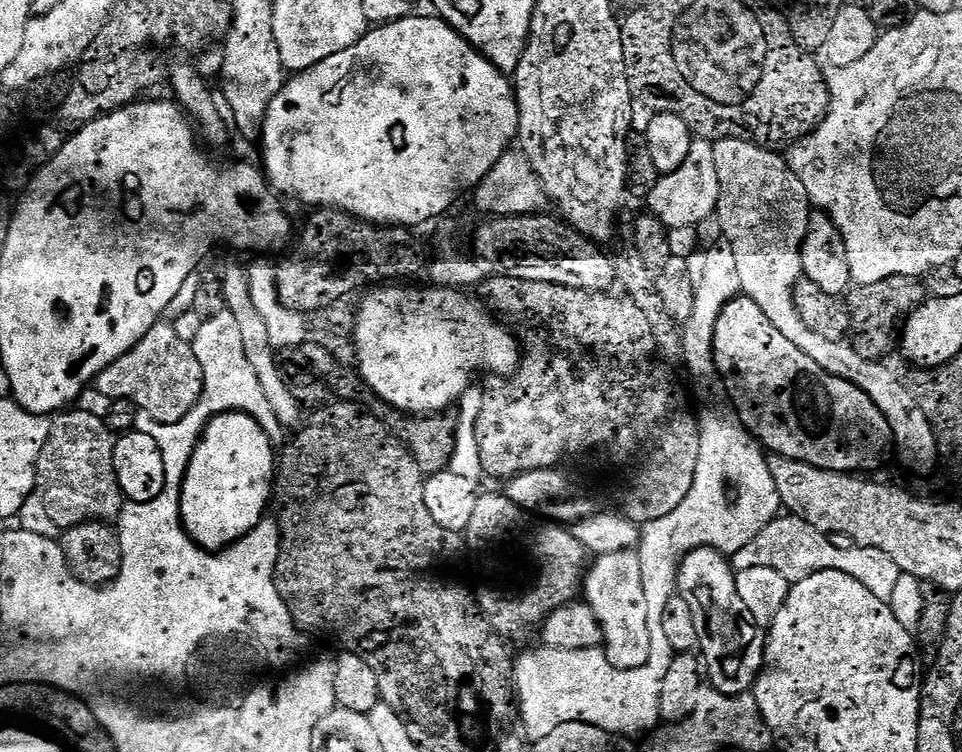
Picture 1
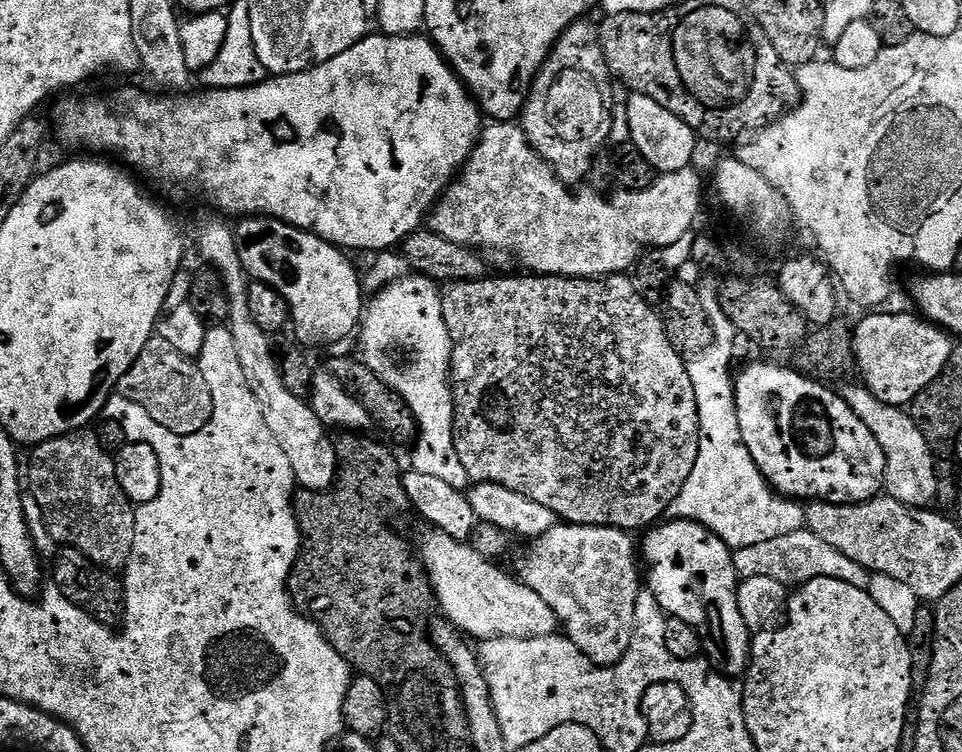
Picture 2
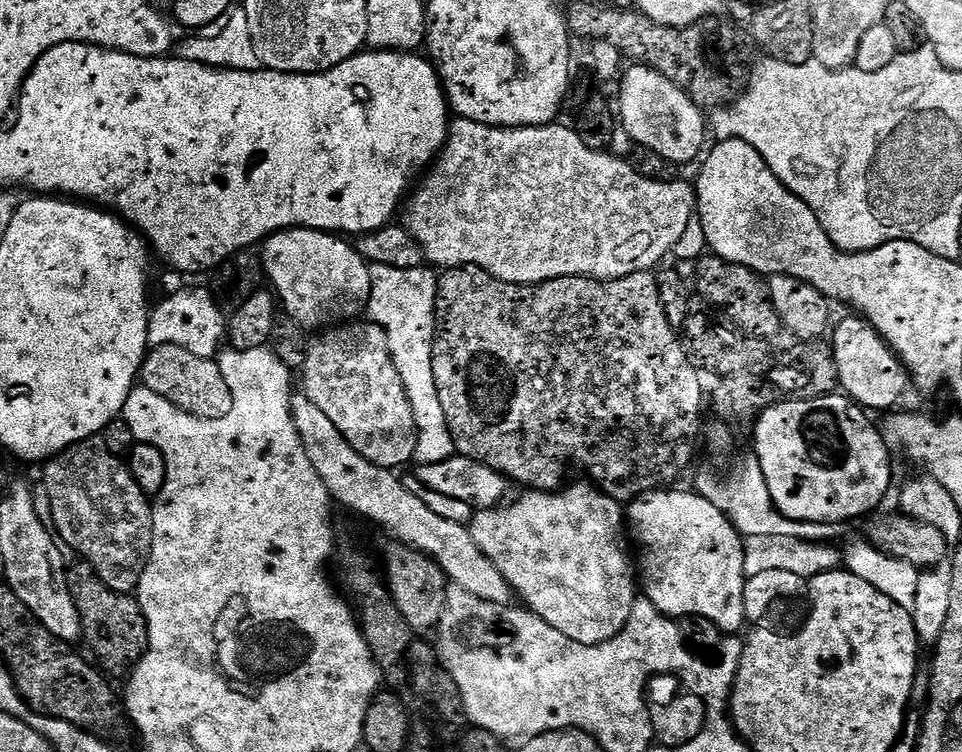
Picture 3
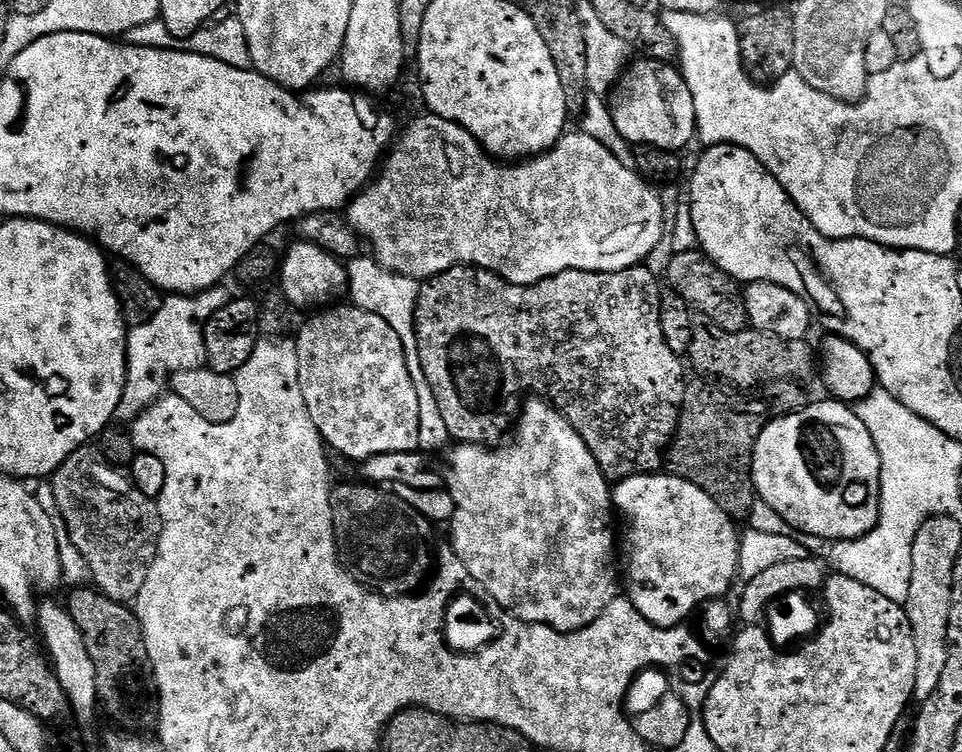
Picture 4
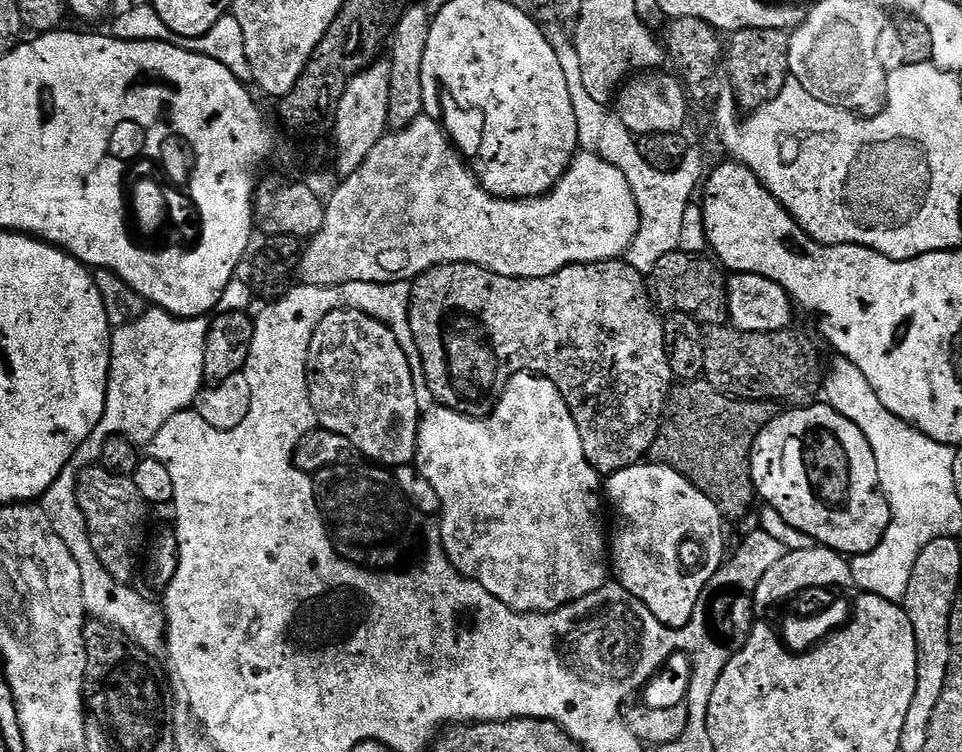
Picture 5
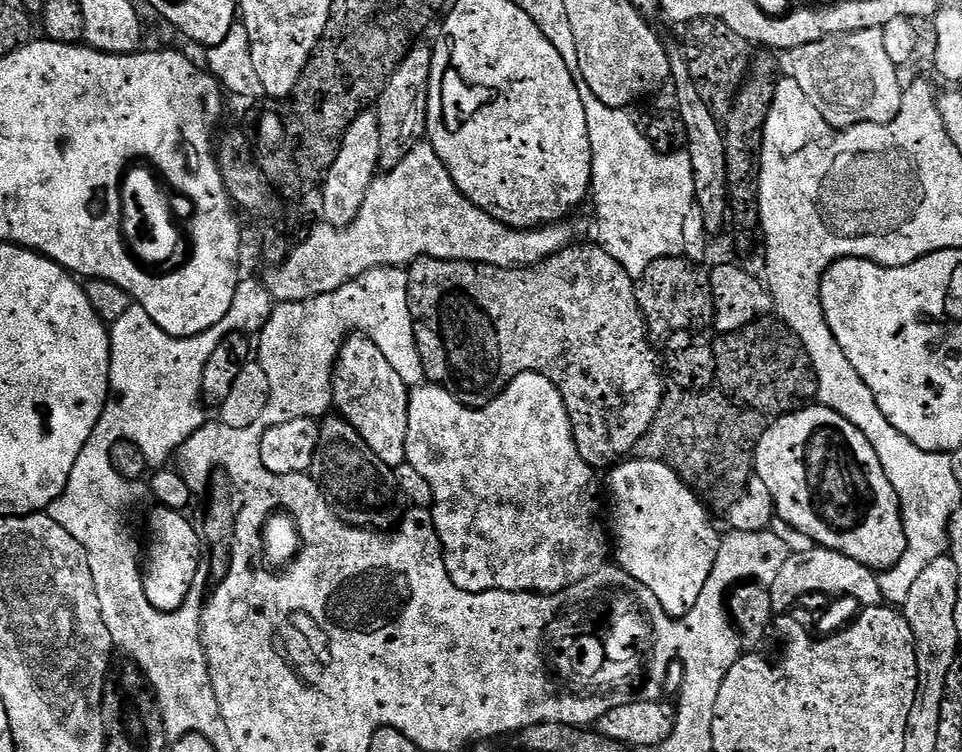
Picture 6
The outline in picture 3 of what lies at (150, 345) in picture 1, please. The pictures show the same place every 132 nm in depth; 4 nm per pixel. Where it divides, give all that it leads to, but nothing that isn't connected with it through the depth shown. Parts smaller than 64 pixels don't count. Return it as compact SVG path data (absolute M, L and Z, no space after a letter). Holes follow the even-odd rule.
M167 344L152 348L144 357L138 380L181 412L197 416L199 420L217 420L230 414L232 409L230 386L226 386L226 378L222 378L219 363L215 359L198 358L198 354L190 354L190 350L182 346Z

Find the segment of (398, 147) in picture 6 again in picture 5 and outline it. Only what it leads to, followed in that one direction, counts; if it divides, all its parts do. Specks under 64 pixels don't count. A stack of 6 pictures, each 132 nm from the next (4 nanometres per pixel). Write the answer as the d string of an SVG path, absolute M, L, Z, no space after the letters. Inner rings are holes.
M412 4L396 20L396 29L391 29L392 53L386 56L390 66L390 112L389 129L410 126L419 116L425 115L422 98L422 58L426 58L426 42L430 38L433 13L424 4Z

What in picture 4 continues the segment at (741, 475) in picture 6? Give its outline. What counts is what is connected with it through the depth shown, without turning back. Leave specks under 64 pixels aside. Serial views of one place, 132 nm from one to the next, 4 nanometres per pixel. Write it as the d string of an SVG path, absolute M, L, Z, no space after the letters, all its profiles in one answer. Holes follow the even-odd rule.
M795 380L783 381L769 400L747 400L744 397L747 395L720 386L708 387L712 388L696 388L693 392L691 389L685 395L684 406L680 410L680 424L668 445L666 464L675 475L698 486L698 490L706 490L706 494L710 494L710 498L714 498L714 502L718 502L718 506L722 506L724 513L731 516L733 521L747 521L751 517L752 508L758 503L756 487L752 481L752 455L762 430L777 416L786 416L790 412L800 412L807 408L810 397L804 389L807 387Z

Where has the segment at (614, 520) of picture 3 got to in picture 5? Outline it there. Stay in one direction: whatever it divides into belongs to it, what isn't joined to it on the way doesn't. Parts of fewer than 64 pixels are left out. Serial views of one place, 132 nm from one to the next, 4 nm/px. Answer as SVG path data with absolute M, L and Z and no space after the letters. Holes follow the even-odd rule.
M519 372L512 376L510 382L500 395L496 409L488 416L463 416L449 408L433 406L420 417L420 429L416 439L416 459L414 467L424 475L426 482L434 486L436 497L440 500L438 534L442 538L444 553L448 561L458 569L465 580L478 582L482 590L494 594L498 602L510 606L515 612L550 612L556 611L564 604L573 604L575 600L586 598L586 594L594 594L610 580L610 536L604 532L604 520L600 517L600 500L602 504L602 477L590 466L586 454L582 450L582 438L578 434L578 426L562 398L562 394L544 376L531 372Z

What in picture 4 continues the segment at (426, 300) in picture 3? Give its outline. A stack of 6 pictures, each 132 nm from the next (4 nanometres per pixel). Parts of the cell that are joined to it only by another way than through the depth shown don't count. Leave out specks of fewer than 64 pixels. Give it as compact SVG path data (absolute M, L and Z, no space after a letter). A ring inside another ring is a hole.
M361 254L354 260L347 261L348 290L352 296L351 303L355 307L366 310L370 314L378 314L378 318L386 318L390 322L390 330L402 338L404 356L408 359L410 378L414 378L414 386L418 390L418 410L420 411L420 425L418 426L419 451L433 454L444 443L449 443L450 437L446 430L446 422L442 418L442 410L438 410L438 402L434 398L434 390L430 390L430 382L426 382L426 374L422 370L422 362L418 354L418 338L416 337L416 303L420 293L420 284L389 268L383 268L371 255Z

